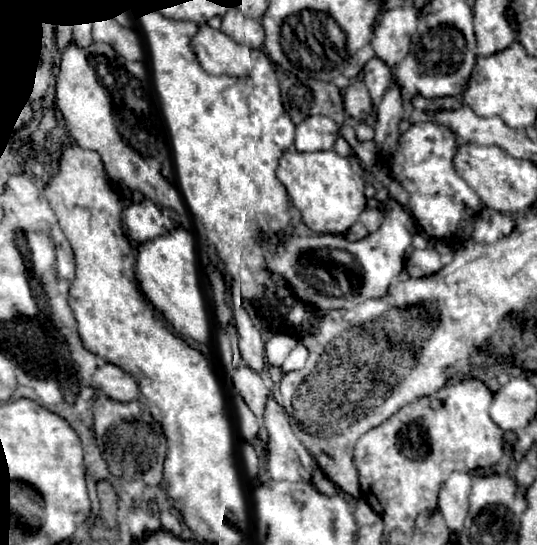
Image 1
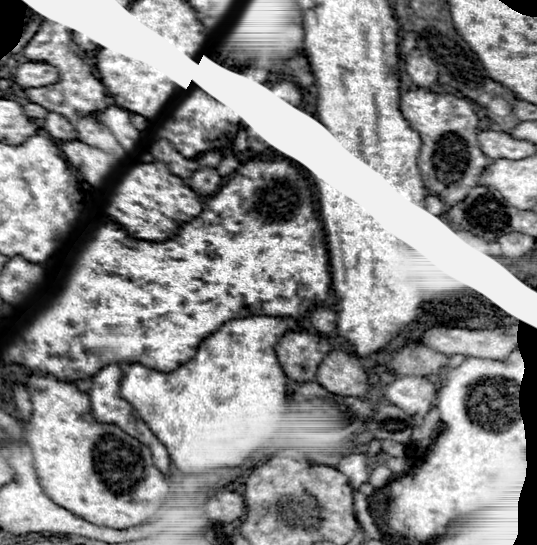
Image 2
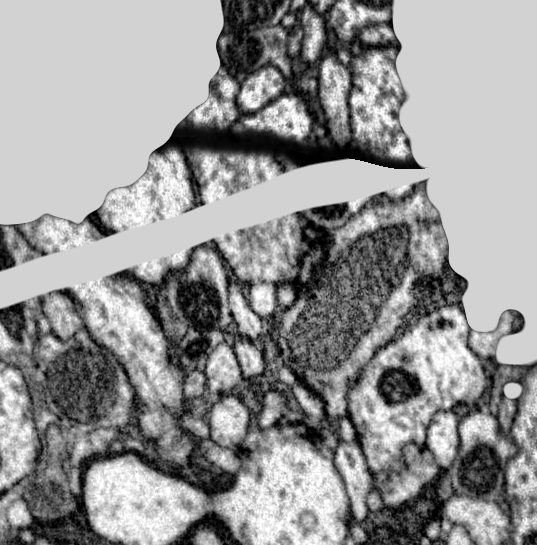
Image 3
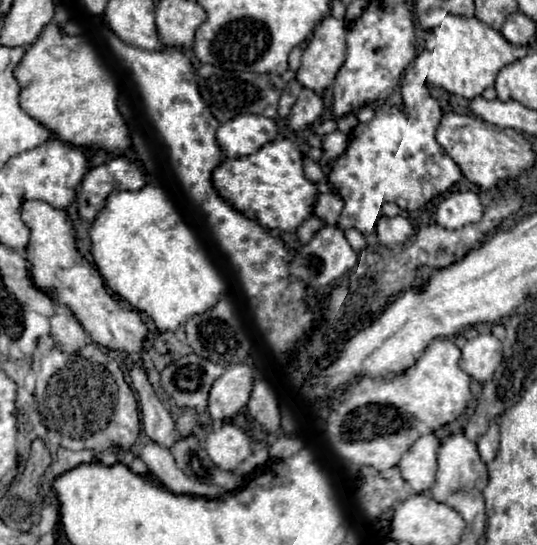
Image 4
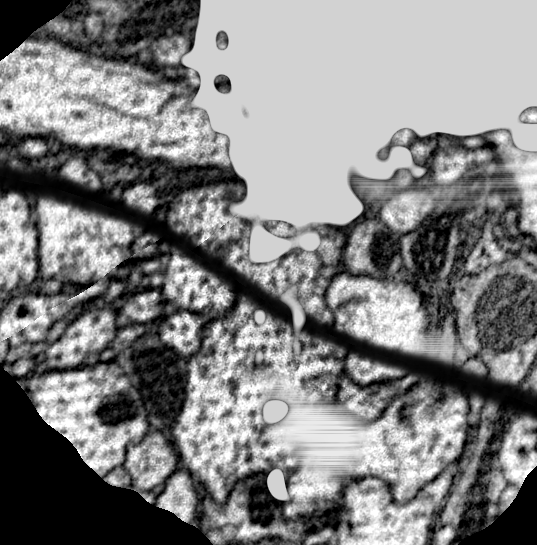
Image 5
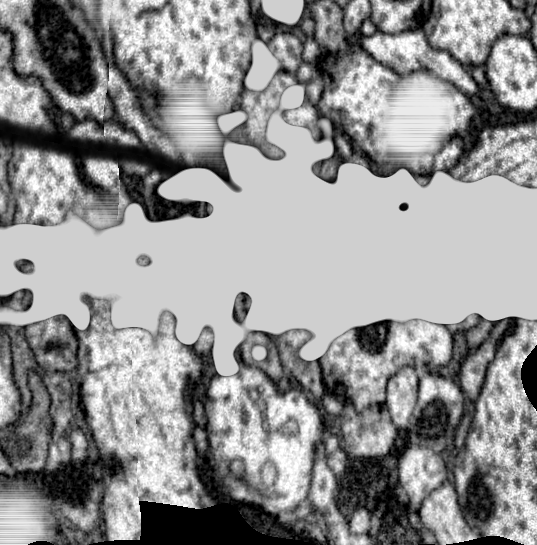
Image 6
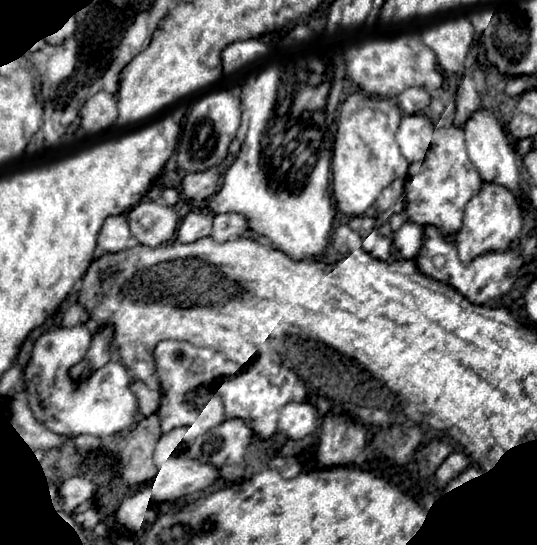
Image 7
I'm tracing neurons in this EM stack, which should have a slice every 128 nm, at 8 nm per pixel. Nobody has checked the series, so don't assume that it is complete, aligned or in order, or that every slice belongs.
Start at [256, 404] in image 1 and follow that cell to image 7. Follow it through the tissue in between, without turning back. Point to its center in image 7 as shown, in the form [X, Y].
[199, 187]

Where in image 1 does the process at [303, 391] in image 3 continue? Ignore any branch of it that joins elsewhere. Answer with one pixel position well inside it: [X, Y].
[322, 483]

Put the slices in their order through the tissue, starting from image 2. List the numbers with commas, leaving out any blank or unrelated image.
2, 5, 4, 3, 1, 6, 7

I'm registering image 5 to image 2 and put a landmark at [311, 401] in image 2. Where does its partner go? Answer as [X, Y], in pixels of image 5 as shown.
[420, 254]

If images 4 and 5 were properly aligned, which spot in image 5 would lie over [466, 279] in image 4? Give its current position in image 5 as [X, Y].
[126, 122]

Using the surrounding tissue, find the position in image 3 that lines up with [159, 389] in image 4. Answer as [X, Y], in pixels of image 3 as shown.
[159, 370]

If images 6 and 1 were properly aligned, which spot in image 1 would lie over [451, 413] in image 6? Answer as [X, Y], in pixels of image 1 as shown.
[508, 507]

